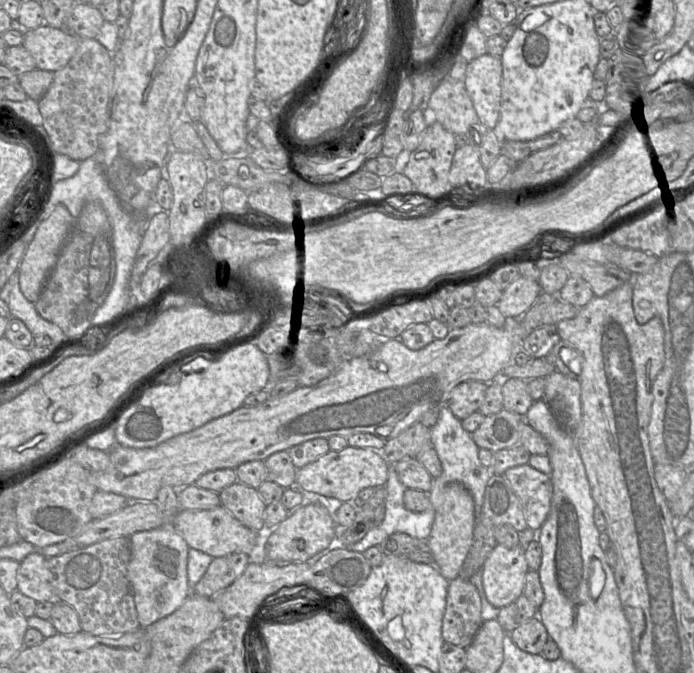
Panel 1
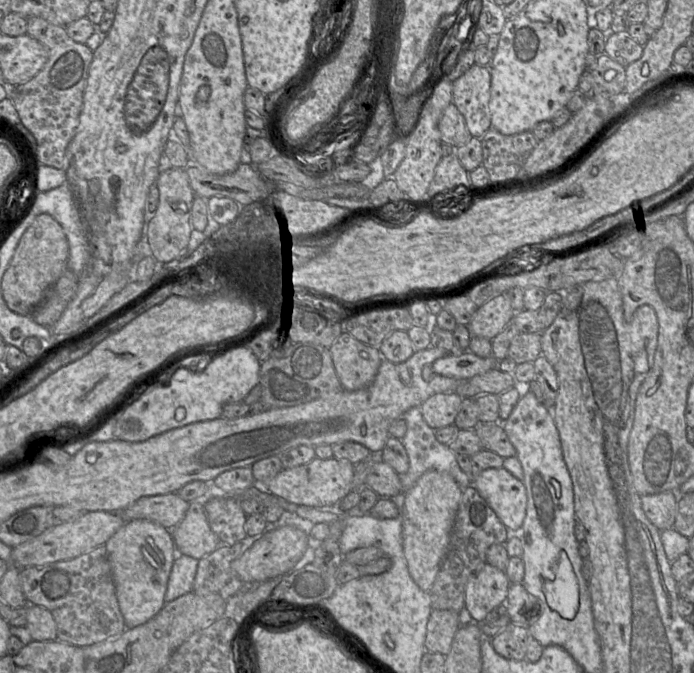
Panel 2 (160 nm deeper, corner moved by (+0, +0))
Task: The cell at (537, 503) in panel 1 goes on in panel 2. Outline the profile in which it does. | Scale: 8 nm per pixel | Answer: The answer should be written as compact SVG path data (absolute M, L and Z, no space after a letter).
M503 467L489 468L474 476L470 486L476 488L508 529L521 528L527 508L527 492L522 480Z

